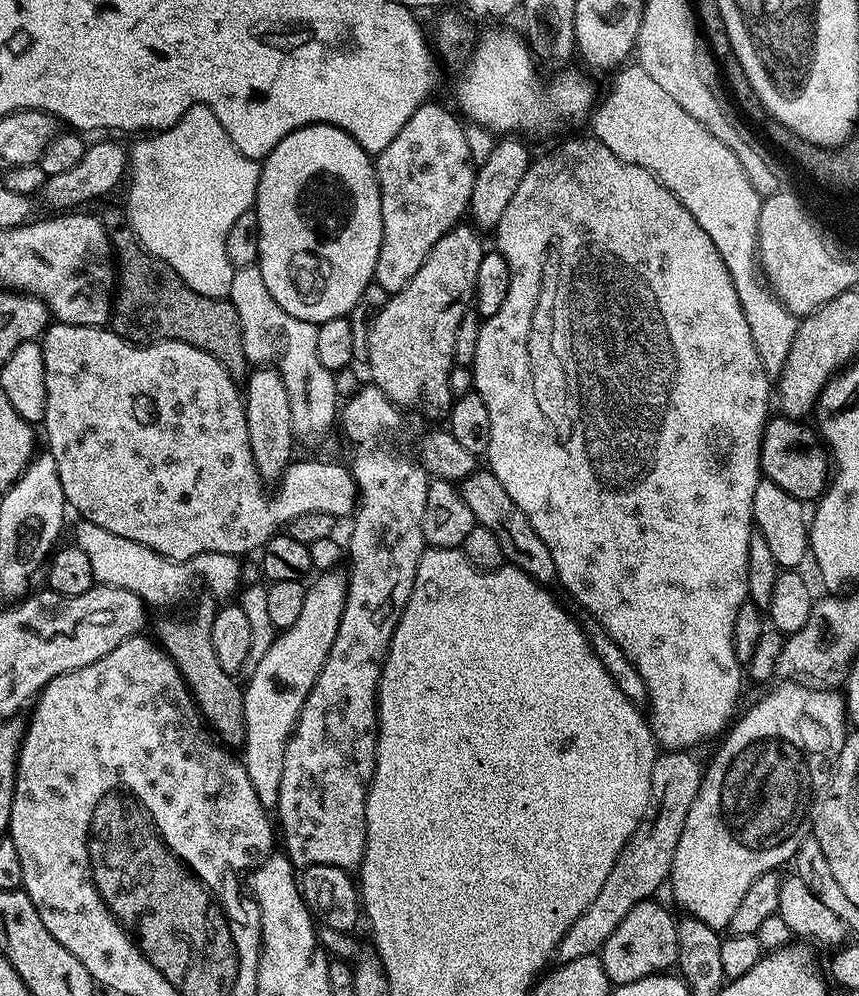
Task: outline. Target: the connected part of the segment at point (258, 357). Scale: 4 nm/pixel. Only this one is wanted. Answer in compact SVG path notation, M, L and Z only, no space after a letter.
M259 267L237 268L233 271L232 281L227 299L238 314L238 322L242 326L242 346L249 365L275 368L276 372L286 382L286 394L290 394L290 414L292 429L296 431L297 441L320 440L327 434L338 420L338 400L336 404L337 377L318 358L318 327L302 318L294 318L294 314L286 314L278 302L266 290L266 282L262 282Z

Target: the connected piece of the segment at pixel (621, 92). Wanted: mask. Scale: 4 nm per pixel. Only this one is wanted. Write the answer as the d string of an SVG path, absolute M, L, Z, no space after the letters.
M624 66L615 73L616 81L608 92L608 97L595 105L590 117L591 135L601 140L615 156L633 164L640 160L640 120L648 120L648 112L664 112L664 120L684 136L684 156L680 156L680 184L672 184L672 193L694 214L698 226L706 230L710 242L718 250L730 278L734 282L734 290L738 290L738 302L742 302L742 310L746 314L746 322L750 324L750 334L754 338L754 346L764 363L769 377L779 377L782 366L786 366L786 354L790 354L790 342L794 342L798 318L768 287L764 273L758 263L758 218L762 203L761 193L746 178L746 170L646 70L639 66Z

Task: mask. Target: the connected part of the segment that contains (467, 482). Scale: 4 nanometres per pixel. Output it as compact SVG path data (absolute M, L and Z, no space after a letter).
M490 470L471 472L459 485L459 489L466 506L470 506L470 512L474 514L477 525L490 530L490 534L498 538L504 559L511 567L522 569L530 578L545 586L551 585L556 580L554 558L550 558L550 550L546 542L542 542L542 538L534 534L534 526L530 526L530 518L526 518L526 514L522 514L518 506L514 506L514 498L506 494L502 482L498 482L498 478L494 478Z

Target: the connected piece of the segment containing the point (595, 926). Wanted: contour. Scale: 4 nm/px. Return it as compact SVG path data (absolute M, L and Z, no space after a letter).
M664 750L659 753L650 770L651 794L646 814L634 830L626 846L614 862L614 870L598 890L598 898L586 906L586 910L576 919L574 926L562 934L560 945L554 956L561 964L574 962L574 958L586 958L599 953L606 938L618 930L618 922L638 906L646 897L652 898L660 887L665 887L672 874L674 850L678 850L678 838L682 838L682 826L686 826L686 814L697 796L702 779L702 764L692 757L688 750Z

